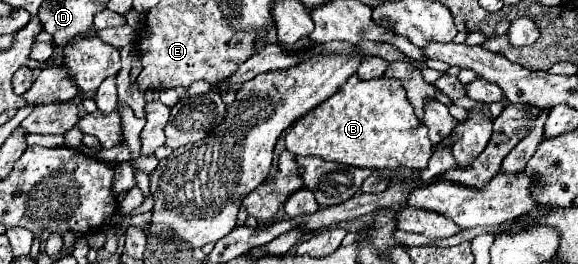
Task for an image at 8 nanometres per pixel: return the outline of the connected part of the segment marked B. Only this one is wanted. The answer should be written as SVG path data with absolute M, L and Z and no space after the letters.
M351 75L347 83L329 99L309 111L285 135L287 151L295 155L315 155L355 167L407 167L423 171L433 153L427 127L415 117L411 103L397 79L363 81Z

